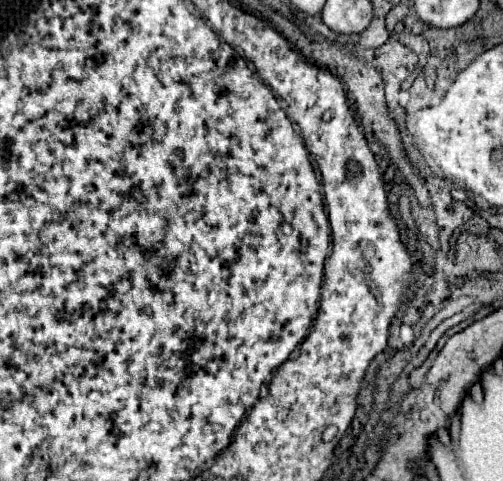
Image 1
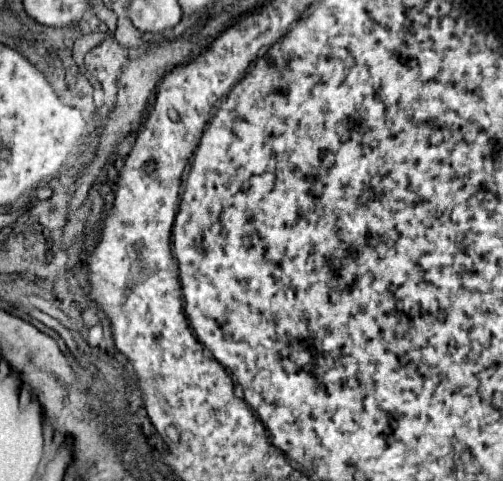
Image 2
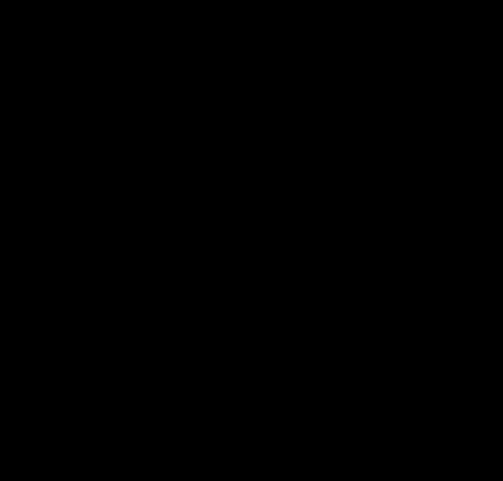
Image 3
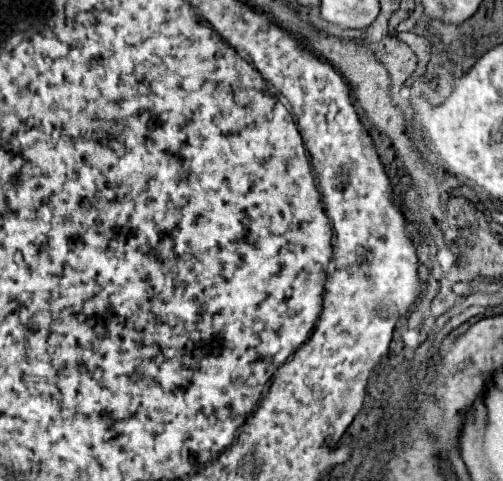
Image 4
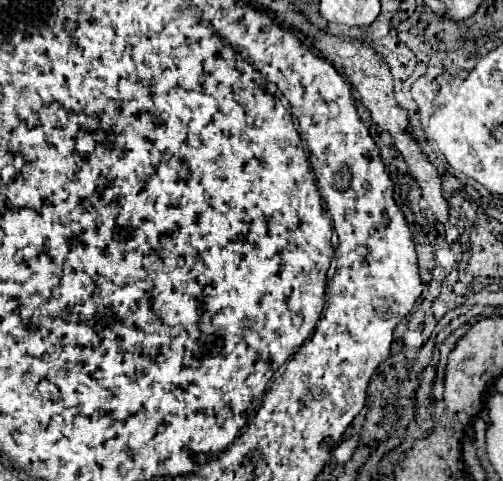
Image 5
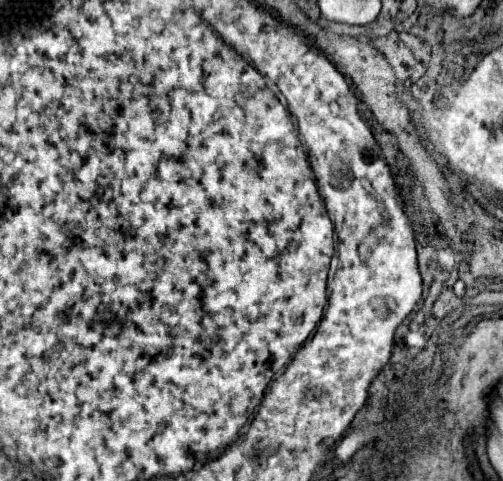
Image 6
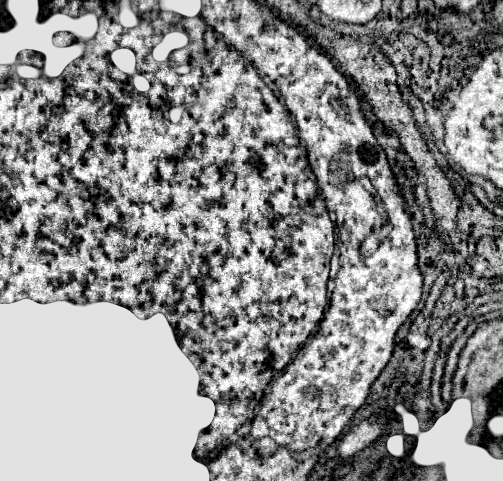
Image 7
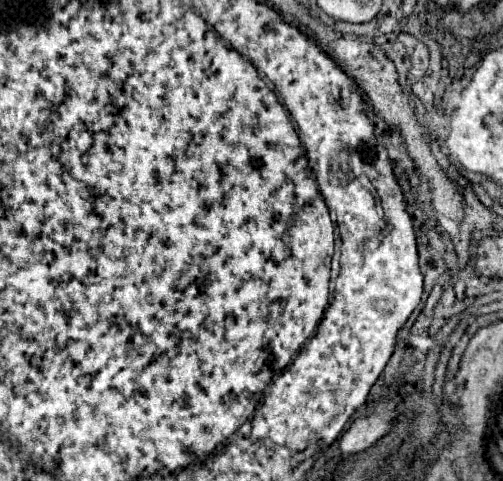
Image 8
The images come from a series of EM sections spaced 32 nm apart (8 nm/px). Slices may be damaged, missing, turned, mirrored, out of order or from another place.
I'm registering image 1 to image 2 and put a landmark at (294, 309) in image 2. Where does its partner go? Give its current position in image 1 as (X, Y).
(208, 309)

